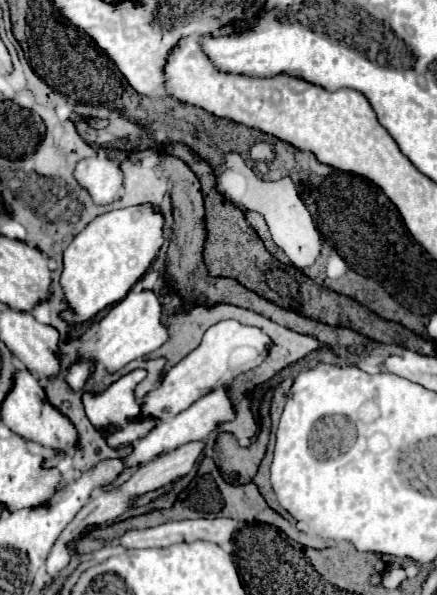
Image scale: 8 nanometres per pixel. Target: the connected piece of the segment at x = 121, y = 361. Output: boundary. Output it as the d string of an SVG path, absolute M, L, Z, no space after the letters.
M131 290L121 302L117 302L113 306L113 310L109 310L103 320L99 322L101 330L97 336L91 336L87 340L81 342L79 346L79 354L83 358L87 358L87 362L75 364L69 370L69 384L73 390L81 390L87 376L89 376L89 368L91 364L103 364L109 372L115 372L119 368L123 368L127 362L135 360L135 358L143 358L145 354L157 350L161 344L165 344L169 340L169 326L163 322L163 300L161 296L157 296L153 290Z

